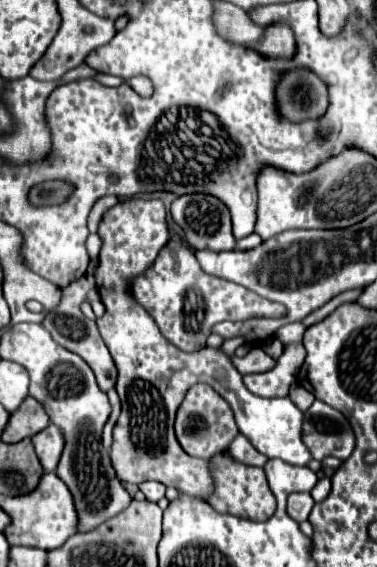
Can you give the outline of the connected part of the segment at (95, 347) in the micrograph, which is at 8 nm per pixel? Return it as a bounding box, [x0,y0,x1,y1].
[43,281,117,391]

